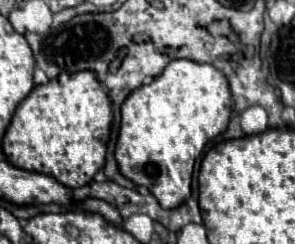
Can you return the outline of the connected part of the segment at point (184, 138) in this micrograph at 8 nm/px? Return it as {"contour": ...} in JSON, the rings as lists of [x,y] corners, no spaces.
{"contour":[[[189,59],[171,61],[159,77],[135,89],[121,107],[121,129],[115,149],[115,159],[119,163],[121,173],[127,179],[131,179],[135,185],[147,187],[157,197],[163,209],[179,207],[191,195],[191,177],[197,157],[201,155],[203,147],[229,125],[231,107],[233,101],[231,101],[229,83],[219,69]]]}

